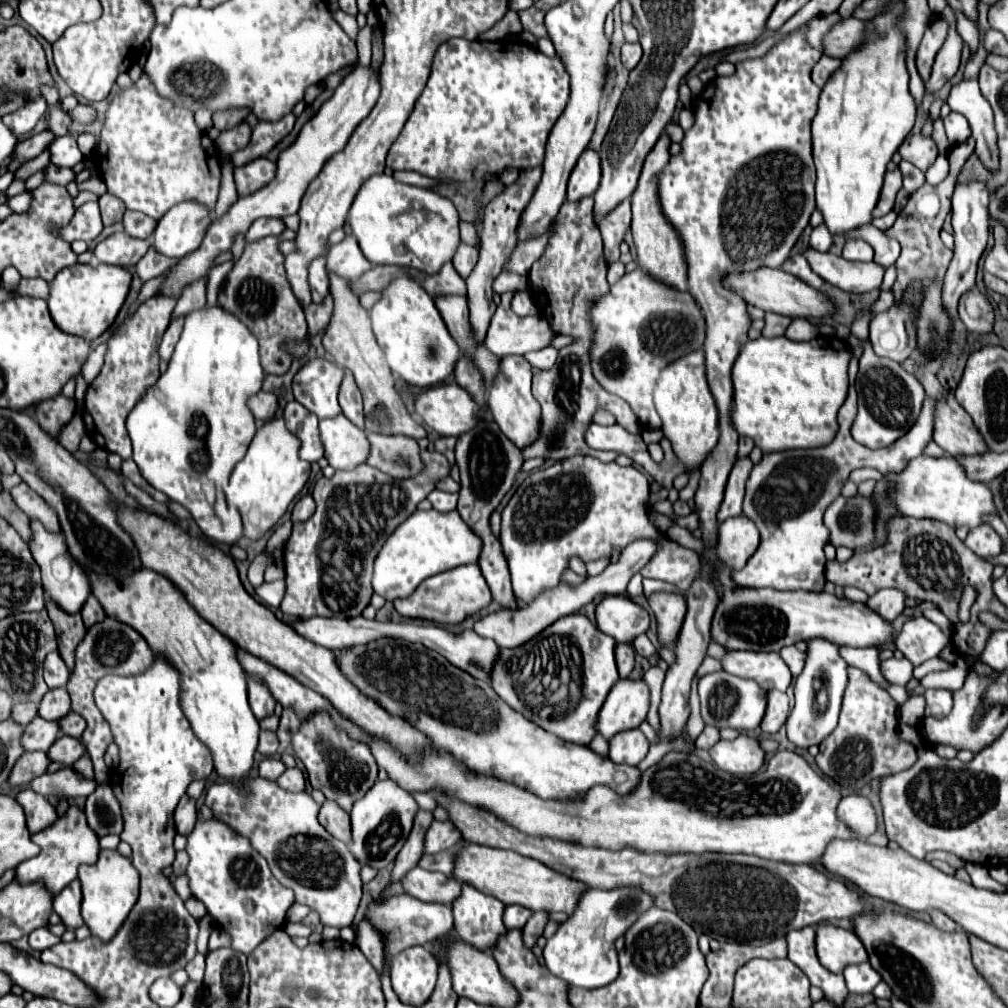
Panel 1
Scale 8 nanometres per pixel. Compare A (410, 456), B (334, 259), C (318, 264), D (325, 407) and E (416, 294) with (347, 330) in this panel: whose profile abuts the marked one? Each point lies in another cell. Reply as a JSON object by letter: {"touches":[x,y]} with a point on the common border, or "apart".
{"A":{"touches":[393,434]},"B":{"touches":[341,275]},"C":{"touches":[328,283]},"D":{"touches":[337,364]},"E":{"touches":[380,347]}}

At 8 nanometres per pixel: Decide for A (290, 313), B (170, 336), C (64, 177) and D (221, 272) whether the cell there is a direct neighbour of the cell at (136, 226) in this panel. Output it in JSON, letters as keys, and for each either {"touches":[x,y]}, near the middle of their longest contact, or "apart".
{"A":"apart","B":"apart","C":"apart","D":"apart"}

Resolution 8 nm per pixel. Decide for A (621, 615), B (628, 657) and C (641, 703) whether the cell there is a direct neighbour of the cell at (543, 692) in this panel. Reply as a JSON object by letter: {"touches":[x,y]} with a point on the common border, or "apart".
{"A":{"touches":[605,634]},"B":{"touches":[615,661]},"C":{"touches":[603,704]}}

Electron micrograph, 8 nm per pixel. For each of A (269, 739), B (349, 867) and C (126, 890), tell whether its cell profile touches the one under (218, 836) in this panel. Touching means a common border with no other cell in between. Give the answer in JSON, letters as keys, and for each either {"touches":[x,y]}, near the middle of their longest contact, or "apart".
{"A":"apart","B":{"touches":[260,854]},"C":"apart"}

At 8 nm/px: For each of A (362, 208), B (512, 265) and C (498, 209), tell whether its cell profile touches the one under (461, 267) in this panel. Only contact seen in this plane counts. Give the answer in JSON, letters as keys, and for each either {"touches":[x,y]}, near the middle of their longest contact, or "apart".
{"A":{"touches":[455,252]},"B":"apart","C":{"touches":[476,263]}}

